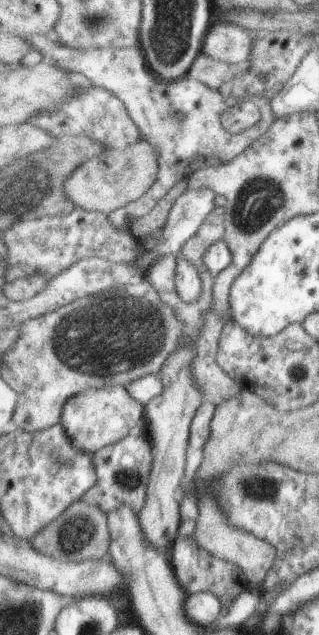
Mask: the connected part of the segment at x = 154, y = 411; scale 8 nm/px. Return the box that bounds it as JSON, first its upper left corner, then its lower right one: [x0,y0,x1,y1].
[138,207,226,553]

